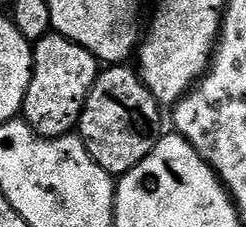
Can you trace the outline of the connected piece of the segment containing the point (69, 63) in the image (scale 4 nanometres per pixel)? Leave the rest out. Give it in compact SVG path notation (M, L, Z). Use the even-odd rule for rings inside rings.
M55 33L35 40L32 53L32 80L24 98L22 118L46 139L69 134L79 124L84 102L96 83L102 64L88 50Z

